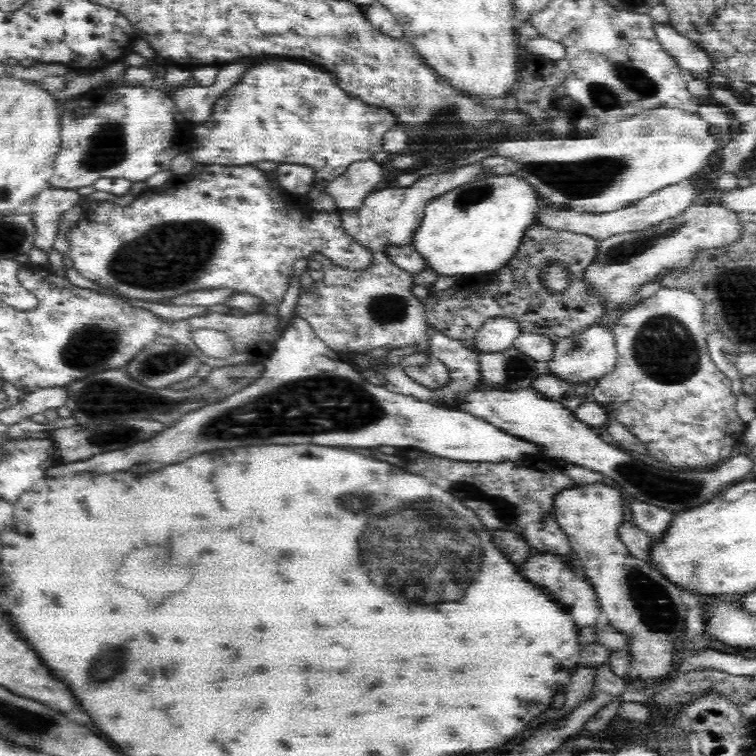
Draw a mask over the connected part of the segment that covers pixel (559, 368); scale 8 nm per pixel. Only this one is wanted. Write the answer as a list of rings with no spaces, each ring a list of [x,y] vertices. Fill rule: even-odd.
[[[594,324],[578,333],[574,338],[560,338],[556,342],[551,360],[542,367],[551,376],[556,376],[559,380],[570,381],[570,384],[574,386],[580,382],[592,380],[592,378],[599,379],[610,374],[614,370],[617,360],[614,331],[604,325]]]

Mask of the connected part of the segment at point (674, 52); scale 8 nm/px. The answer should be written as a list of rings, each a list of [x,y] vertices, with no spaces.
[[[655,23],[653,29],[664,51],[676,60],[678,66],[687,69],[694,78],[709,82],[713,66],[701,46],[678,34],[671,25]]]

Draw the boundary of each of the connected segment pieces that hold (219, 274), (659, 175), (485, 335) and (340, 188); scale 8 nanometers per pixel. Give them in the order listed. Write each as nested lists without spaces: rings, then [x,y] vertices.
[[[195,163],[189,173],[173,175],[158,187],[146,188],[129,207],[99,201],[96,209],[85,208],[82,217],[66,232],[73,268],[116,294],[148,302],[172,302],[174,298],[202,288],[231,288],[236,293],[258,296],[264,304],[279,306],[288,290],[292,264],[298,258],[322,252],[334,264],[350,270],[366,268],[371,263],[370,252],[345,232],[341,216],[312,210],[308,206],[308,195],[302,200],[290,196],[290,192],[284,191],[271,178],[271,173],[258,170],[254,165]]]
[[[658,107],[657,109],[644,109],[637,115],[630,115],[625,119],[619,120],[617,123],[614,123],[614,126],[610,126],[610,130],[606,130],[606,134],[598,134],[598,136],[584,136],[584,134],[580,136],[580,134],[574,134],[574,136],[566,138],[556,136],[532,136],[530,139],[504,140],[500,141],[500,144],[498,144],[498,152],[496,152],[496,154],[498,154],[498,157],[506,156],[506,158],[517,162],[519,170],[516,173],[530,183],[531,188],[539,194],[543,201],[563,206],[563,208],[568,210],[578,210],[579,212],[614,213],[617,210],[624,209],[625,206],[632,205],[637,200],[652,194],[654,191],[664,189],[665,186],[670,186],[692,176],[696,176],[700,173],[702,166],[706,166],[706,163],[710,162],[714,151],[722,146],[722,140],[724,140],[724,138],[716,137],[710,133],[710,124],[708,124],[702,116],[688,113],[682,109]]]
[[[492,318],[478,329],[470,345],[478,353],[500,353],[514,347],[519,328],[509,318]]]
[[[379,159],[359,160],[348,166],[346,172],[336,177],[332,182],[328,183],[325,192],[330,194],[339,210],[352,210],[362,206],[364,198],[367,194],[377,190],[383,185],[384,170],[380,165]]]

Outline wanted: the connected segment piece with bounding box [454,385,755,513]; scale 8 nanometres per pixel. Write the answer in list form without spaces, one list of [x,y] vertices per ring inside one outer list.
[[[477,385],[465,393],[460,393],[456,397],[454,407],[461,411],[473,414],[484,419],[492,426],[498,427],[503,433],[510,434],[511,437],[518,437],[520,441],[532,444],[542,444],[542,453],[550,456],[558,456],[558,459],[576,462],[584,468],[596,470],[608,478],[612,478],[625,497],[631,500],[646,502],[671,512],[682,512],[684,508],[697,508],[697,506],[708,504],[714,500],[714,496],[720,490],[730,489],[730,484],[736,485],[738,480],[742,480],[748,472],[754,468],[754,460],[751,456],[740,454],[730,457],[726,463],[722,464],[718,476],[716,472],[666,472],[666,469],[657,468],[650,464],[640,464],[640,460],[635,460],[628,456],[624,450],[603,442],[597,429],[588,427],[574,415],[560,401],[546,400],[546,397],[535,392],[534,387],[522,389],[520,392],[507,392],[501,388],[490,388],[490,390],[478,390]]]

